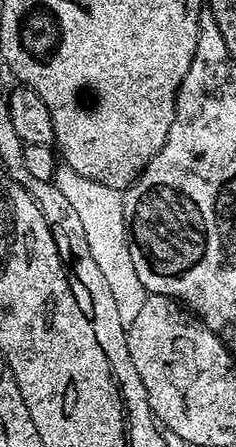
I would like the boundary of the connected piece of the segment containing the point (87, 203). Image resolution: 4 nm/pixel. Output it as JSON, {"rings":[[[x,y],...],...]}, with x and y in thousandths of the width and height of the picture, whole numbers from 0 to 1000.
{"rings":[[[250,365],[220,409],[288,452],[305,452],[305,470],[339,485],[356,503],[356,532],[373,532],[373,559],[390,559],[390,579],[441,631],[458,631],[458,649],[492,676],[492,702],[538,738],[576,720],[597,689],[627,660],[610,631],[593,631],[576,613],[576,593],[559,586],[551,557],[551,521],[534,517],[525,488],[521,432],[475,416],[441,416],[428,407],[390,407],[390,398],[356,398],[356,389],[322,389],[305,371]]]}

